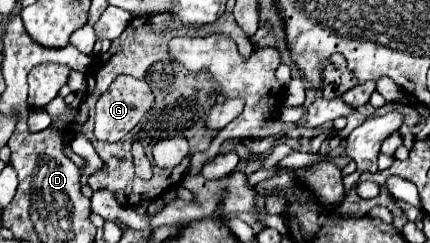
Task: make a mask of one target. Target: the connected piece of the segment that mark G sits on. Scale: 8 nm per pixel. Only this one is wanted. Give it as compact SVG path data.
M118 76L110 88L98 98L96 103L96 126L94 126L94 136L102 142L118 142L122 140L146 112L154 106L154 94L148 88L146 82L136 80L132 76Z

